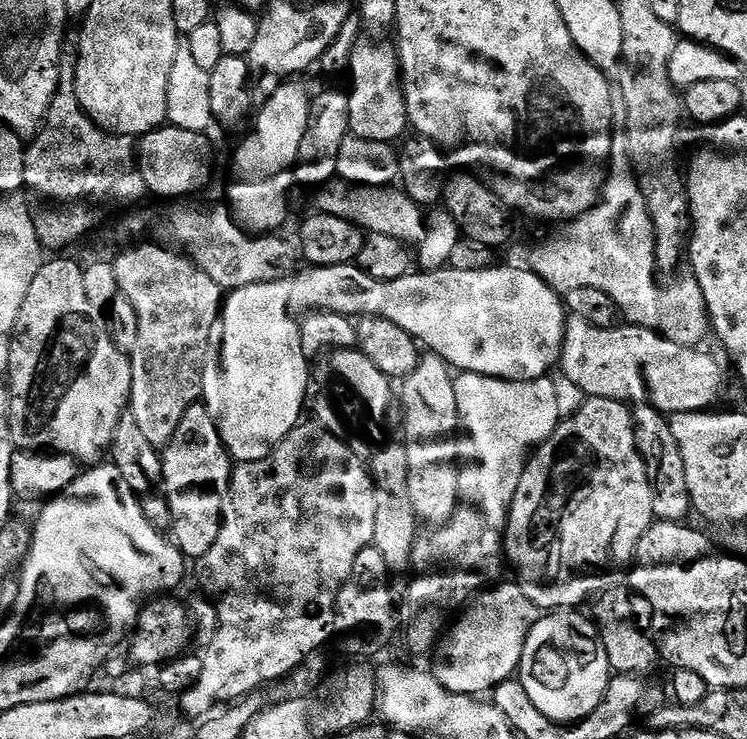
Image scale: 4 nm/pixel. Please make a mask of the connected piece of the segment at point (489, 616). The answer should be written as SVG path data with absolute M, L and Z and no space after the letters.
M504 583L489 586L479 593L475 597L474 603L465 607L451 621L450 627L443 633L442 639L435 649L434 675L438 678L438 682L442 682L442 686L446 686L446 690L450 690L454 694L479 697L484 694L480 692L491 693L503 680L511 680L517 675L522 650L526 646L526 638L530 634L530 630L537 622L538 610L534 606L534 602L530 602L530 598L526 598L526 594L522 594L519 584Z

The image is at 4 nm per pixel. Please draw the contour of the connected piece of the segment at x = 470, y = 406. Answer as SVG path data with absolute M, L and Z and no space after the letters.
M460 372L454 382L462 429L458 440L460 499L465 505L476 508L496 528L503 529L508 522L514 494L518 494L518 482L522 482L524 465L533 451L544 444L546 438L550 438L550 434L554 434L554 430L560 425L555 384L548 376L532 380L502 380L473 372Z

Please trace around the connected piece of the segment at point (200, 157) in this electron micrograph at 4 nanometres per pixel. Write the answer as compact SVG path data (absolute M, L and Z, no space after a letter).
M168 124L141 137L137 143L140 173L151 195L180 200L202 189L210 178L210 142L205 133Z

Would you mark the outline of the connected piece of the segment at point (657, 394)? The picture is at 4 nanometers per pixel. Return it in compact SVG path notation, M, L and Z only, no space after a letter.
M569 315L564 321L564 345L560 351L559 371L582 389L585 397L610 398L631 402L633 405L653 404L659 412L702 412L713 407L724 388L724 368L708 352L699 347L679 344L660 332L635 326L599 328L586 318Z

